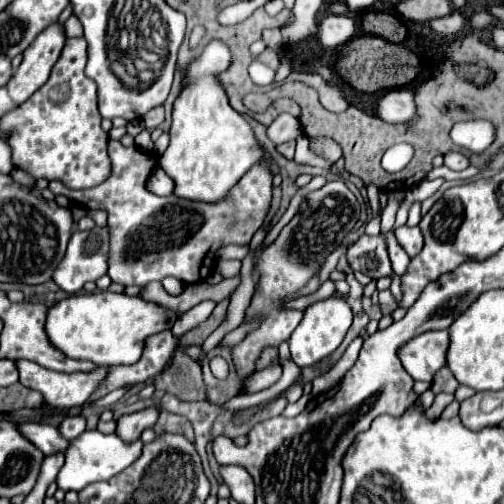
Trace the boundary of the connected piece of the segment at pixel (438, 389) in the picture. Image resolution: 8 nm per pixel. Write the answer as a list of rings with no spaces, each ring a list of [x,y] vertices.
[[[447,367],[439,369],[435,373],[435,379],[433,379],[433,385],[431,385],[431,391],[437,395],[437,393],[455,393],[461,385],[457,383],[457,379],[451,375],[451,371]]]

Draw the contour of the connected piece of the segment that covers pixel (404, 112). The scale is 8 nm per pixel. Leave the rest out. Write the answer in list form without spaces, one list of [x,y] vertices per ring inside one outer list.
[[[395,89],[385,93],[375,107],[375,115],[385,123],[407,123],[415,115],[413,91]]]

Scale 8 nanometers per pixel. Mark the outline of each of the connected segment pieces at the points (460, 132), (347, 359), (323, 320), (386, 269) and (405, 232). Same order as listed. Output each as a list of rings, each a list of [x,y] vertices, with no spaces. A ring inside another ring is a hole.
[[[469,119],[469,121],[457,123],[451,129],[453,143],[457,147],[465,147],[465,149],[475,151],[475,153],[485,151],[491,145],[493,135],[495,135],[495,129],[485,119]]]
[[[355,337],[355,339],[349,343],[349,347],[347,347],[347,351],[343,353],[343,357],[341,357],[327,373],[323,373],[323,375],[319,375],[319,377],[313,379],[313,395],[319,395],[319,393],[325,393],[325,391],[333,389],[333,387],[343,379],[343,375],[345,375],[345,373],[353,367],[353,363],[357,361],[357,355],[359,355],[359,349],[361,349],[361,345],[363,345],[363,339],[365,339],[365,337]]]
[[[329,297],[329,299],[323,299],[323,301],[309,305],[305,309],[301,323],[297,325],[297,329],[289,337],[289,351],[291,351],[293,361],[299,367],[307,367],[307,365],[319,363],[327,355],[331,355],[341,345],[347,329],[351,327],[351,321],[353,321],[353,313],[351,313],[351,307],[345,299]]]
[[[381,235],[359,237],[349,247],[347,259],[349,259],[349,265],[353,267],[353,271],[361,271],[361,273],[369,275],[371,279],[379,279],[379,277],[393,273],[389,255],[387,255],[387,245]]]
[[[401,225],[395,229],[395,237],[397,237],[399,245],[407,251],[409,257],[415,257],[423,249],[423,235],[421,235],[419,227]]]

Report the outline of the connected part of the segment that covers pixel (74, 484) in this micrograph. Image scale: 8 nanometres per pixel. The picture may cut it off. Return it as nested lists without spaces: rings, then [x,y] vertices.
[[[97,429],[83,431],[83,435],[79,435],[77,439],[71,439],[69,443],[71,443],[71,447],[67,447],[67,451],[65,451],[65,465],[61,467],[61,471],[57,475],[59,487],[63,491],[71,491],[71,489],[81,491],[89,483],[111,479],[113,475],[127,469],[141,455],[141,447],[144,445],[141,439],[137,439],[135,443],[123,443],[123,439],[119,439],[119,435],[115,435],[115,433],[103,435]]]

